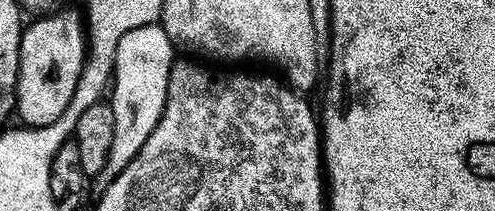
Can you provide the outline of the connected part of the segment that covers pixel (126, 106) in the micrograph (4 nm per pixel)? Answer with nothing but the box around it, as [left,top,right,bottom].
[98,23,174,186]

